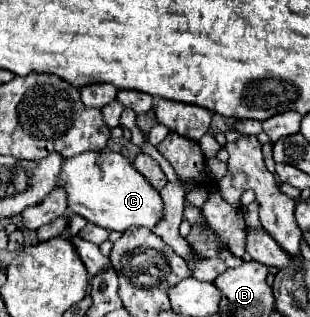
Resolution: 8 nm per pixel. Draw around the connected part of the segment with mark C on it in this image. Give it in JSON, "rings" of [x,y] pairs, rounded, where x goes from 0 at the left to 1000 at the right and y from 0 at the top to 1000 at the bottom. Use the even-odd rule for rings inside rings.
{"rings":[[[265,479],[252,492],[232,492],[200,524],[200,555],[187,568],[187,587],[206,587],[219,606],[219,656],[258,681],[271,681],[284,700],[342,719],[342,726],[381,726],[406,732],[419,713],[471,713],[497,726],[497,713],[516,707],[529,688],[529,637],[516,606],[432,530],[432,517],[381,486],[381,479]]]}

